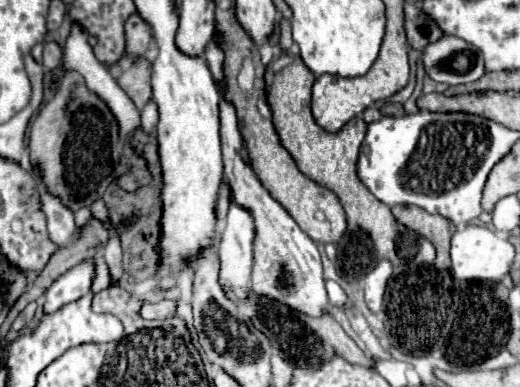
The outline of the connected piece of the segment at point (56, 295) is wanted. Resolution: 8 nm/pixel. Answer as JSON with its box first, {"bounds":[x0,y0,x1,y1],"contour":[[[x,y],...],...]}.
{"bounds":[43,262,95,314],"contour":[[[83,262],[63,276],[59,276],[47,290],[45,290],[45,302],[43,302],[43,312],[51,314],[57,312],[61,306],[79,300],[91,290],[95,278],[95,266],[93,262]]]}

